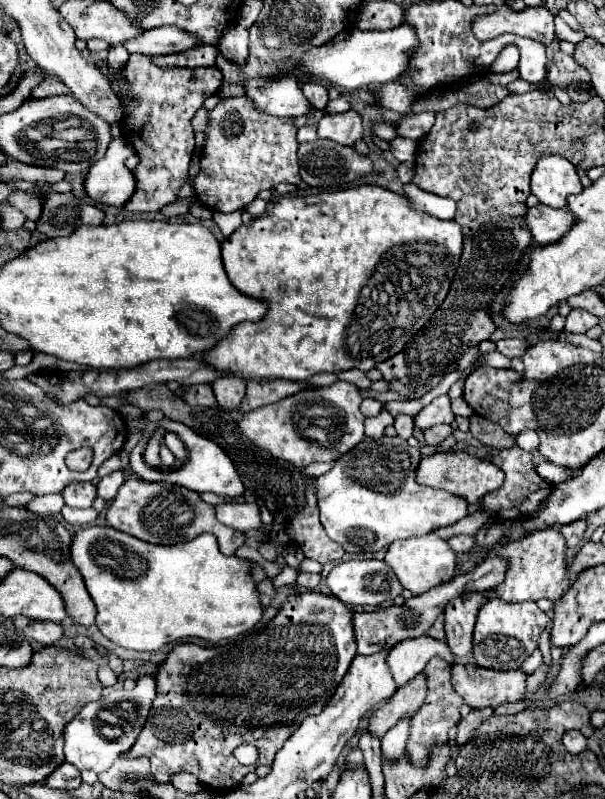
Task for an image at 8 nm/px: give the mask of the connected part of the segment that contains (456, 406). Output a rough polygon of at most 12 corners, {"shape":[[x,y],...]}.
{"shape":[[463,397],[453,399],[455,415],[471,417],[473,409]]}

